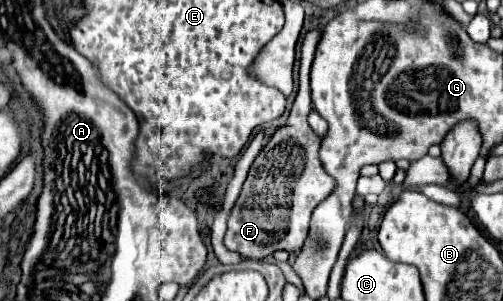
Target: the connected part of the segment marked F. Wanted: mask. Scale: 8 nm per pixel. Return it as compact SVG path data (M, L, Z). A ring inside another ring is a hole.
M320 30L306 34L302 42L300 64L300 90L296 94L288 124L276 130L270 142L254 160L244 188L228 216L228 230L224 244L230 252L238 252L246 260L262 260L276 250L300 252L310 228L312 210L334 190L336 180L322 170L318 160L320 138L308 126L308 112L312 110L310 98L310 66L320 40Z

